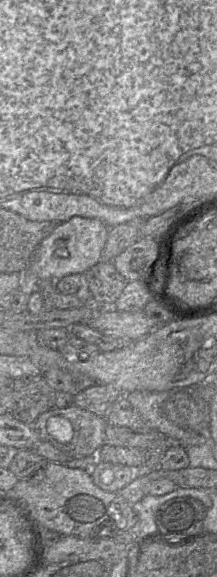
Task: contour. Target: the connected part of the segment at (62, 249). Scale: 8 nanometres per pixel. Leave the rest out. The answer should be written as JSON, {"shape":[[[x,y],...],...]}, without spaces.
{"shape":[[[75,216],[57,223],[54,230],[45,237],[29,265],[29,270],[41,281],[56,281],[70,274],[83,274],[101,260],[109,227],[97,218]]]}

